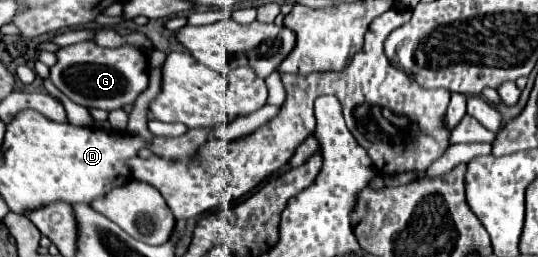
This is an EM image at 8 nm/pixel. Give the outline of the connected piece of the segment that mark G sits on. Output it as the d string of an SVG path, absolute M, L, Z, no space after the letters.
M81 41L57 51L57 63L51 67L51 81L73 103L113 111L133 103L137 95L147 89L147 67L147 55L135 45L103 49L95 41Z

